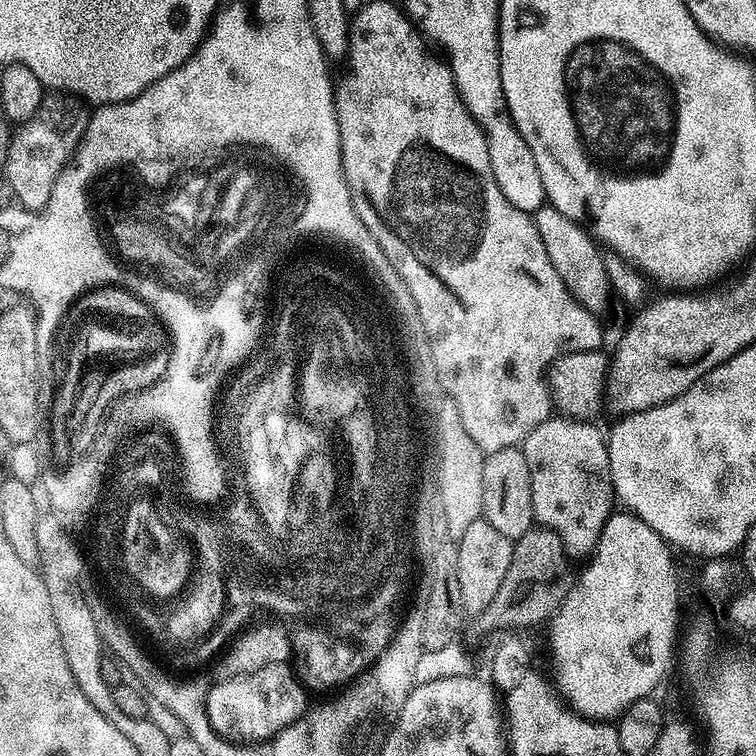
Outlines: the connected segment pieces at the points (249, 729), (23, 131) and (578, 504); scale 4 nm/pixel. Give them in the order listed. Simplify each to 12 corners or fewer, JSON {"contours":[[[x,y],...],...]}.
{"contours":[[[289,663],[207,689],[224,739],[263,743],[307,712]],[[45,95],[2,157],[21,208],[38,212],[88,125],[85,101]],[[556,414],[522,445],[535,523],[591,557],[614,511],[608,441]]]}

